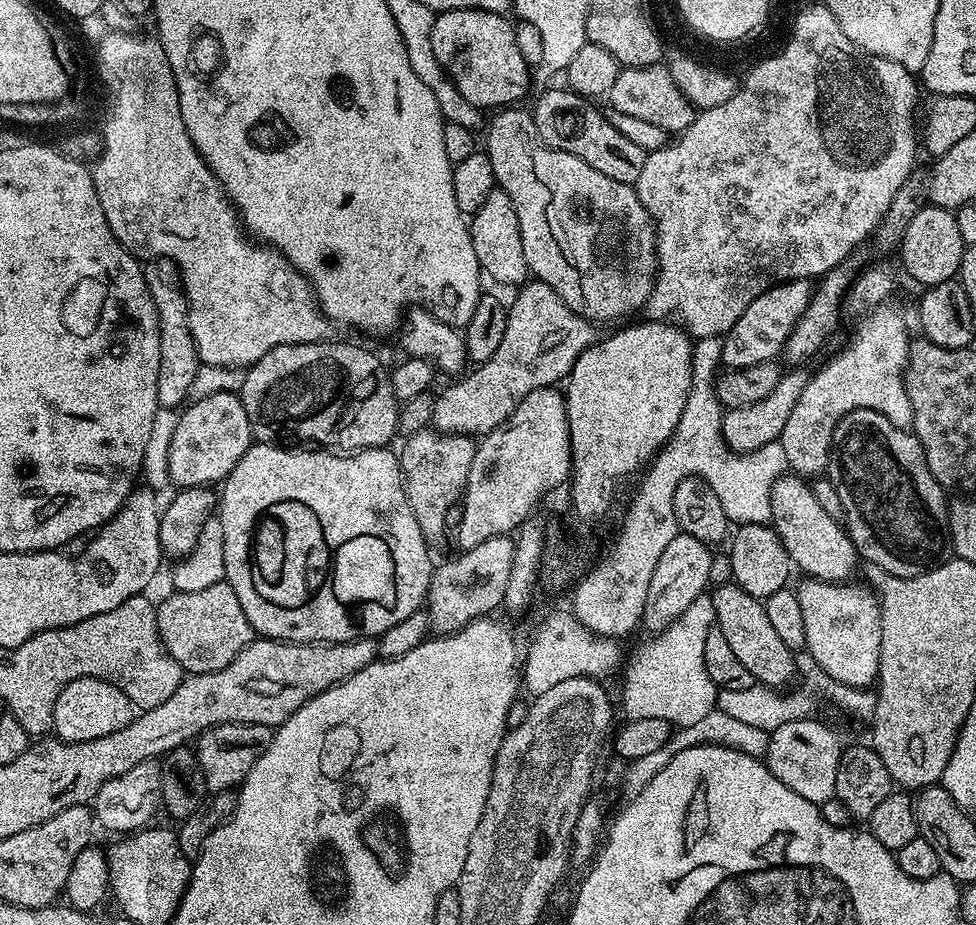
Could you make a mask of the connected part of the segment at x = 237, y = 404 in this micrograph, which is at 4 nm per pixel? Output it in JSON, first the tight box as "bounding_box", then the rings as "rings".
{"bounding_box":[168,392,254,490],"rings":[[[219,392],[201,400],[192,400],[184,410],[175,421],[174,438],[170,438],[168,479],[180,490],[219,485],[230,470],[238,466],[238,458],[242,458],[254,443],[246,406],[242,406],[237,393]]]}

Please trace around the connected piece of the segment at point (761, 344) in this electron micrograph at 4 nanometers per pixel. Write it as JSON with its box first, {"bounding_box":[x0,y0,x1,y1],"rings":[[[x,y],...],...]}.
{"bounding_box":[722,279,814,369],"rings":[[[811,279],[785,280],[779,284],[773,284],[746,310],[742,310],[742,318],[734,322],[729,332],[724,333],[722,339],[722,364],[725,369],[749,368],[758,362],[776,360],[784,351],[784,344],[790,338],[794,326],[802,318],[802,314],[808,308],[808,303],[814,291]]]}

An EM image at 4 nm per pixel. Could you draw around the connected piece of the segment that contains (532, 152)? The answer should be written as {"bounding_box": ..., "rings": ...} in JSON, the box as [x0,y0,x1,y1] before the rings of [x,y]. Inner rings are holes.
{"bounding_box":[486,106,658,325],"rings":[[[508,106],[503,110],[497,111],[496,116],[487,121],[486,133],[488,132],[488,145],[486,151],[490,158],[490,166],[494,166],[494,174],[496,175],[496,183],[506,194],[510,194],[510,202],[514,202],[516,213],[518,214],[518,230],[522,230],[522,254],[526,254],[526,262],[528,263],[528,271],[537,280],[541,280],[546,286],[550,286],[554,290],[554,294],[558,294],[558,298],[562,298],[562,302],[566,302],[566,306],[570,306],[570,310],[574,310],[574,314],[578,314],[584,320],[592,321],[593,325],[612,324],[615,320],[620,320],[623,316],[628,316],[631,312],[636,312],[645,307],[646,301],[652,293],[652,286],[656,282],[656,273],[658,265],[656,263],[656,251],[650,248],[645,253],[648,242],[644,239],[642,228],[651,229],[653,227],[650,214],[642,206],[642,202],[638,198],[635,187],[631,184],[623,184],[622,182],[614,182],[614,178],[606,178],[606,174],[598,174],[598,170],[594,170],[594,166],[586,166],[586,162],[582,162],[582,158],[574,158],[574,154],[566,154],[562,150],[552,148],[538,134],[538,126],[532,120],[531,111],[520,109],[520,106]],[[542,222],[562,222],[570,240],[570,258],[564,262],[560,254],[542,254]]]}

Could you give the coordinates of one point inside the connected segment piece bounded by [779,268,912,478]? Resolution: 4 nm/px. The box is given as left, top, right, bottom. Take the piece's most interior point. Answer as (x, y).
(869, 372)

